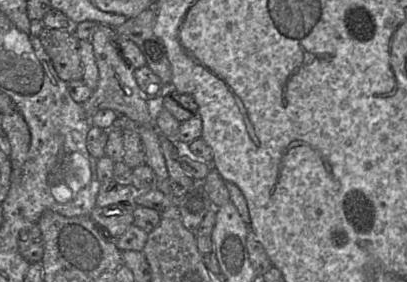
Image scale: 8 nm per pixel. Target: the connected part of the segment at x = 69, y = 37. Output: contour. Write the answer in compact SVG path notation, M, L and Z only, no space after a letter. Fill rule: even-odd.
M43 28L39 39L61 80L82 80L83 66L79 55L79 40L72 30Z

